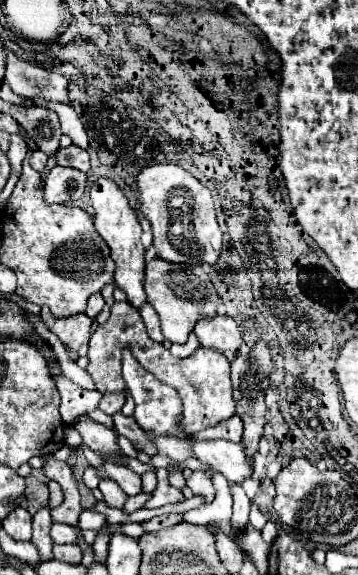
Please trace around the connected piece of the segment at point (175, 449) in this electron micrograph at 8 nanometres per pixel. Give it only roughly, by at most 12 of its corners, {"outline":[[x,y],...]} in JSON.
{"outline":[[156,438],[158,454],[168,454],[176,460],[193,456],[192,440]]}

